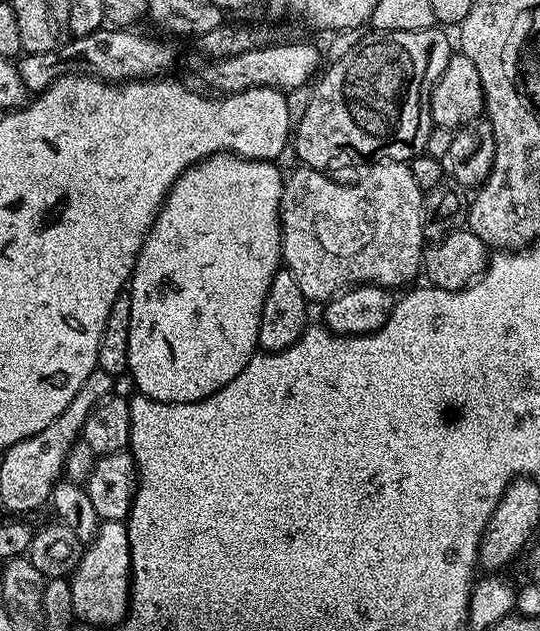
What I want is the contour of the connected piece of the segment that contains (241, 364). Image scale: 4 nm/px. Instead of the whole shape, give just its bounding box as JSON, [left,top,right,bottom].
[127,152,284,402]

